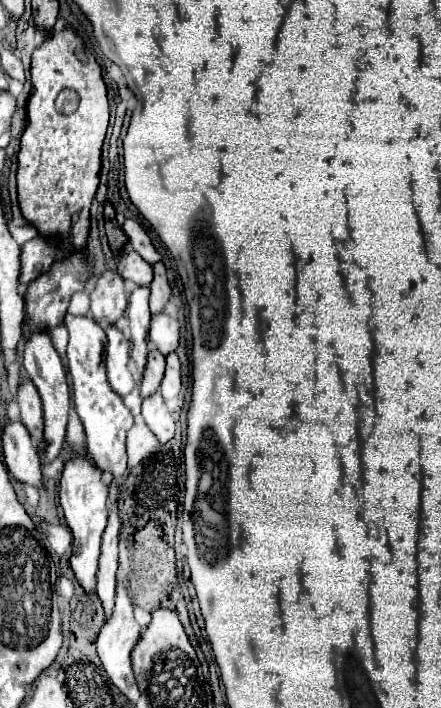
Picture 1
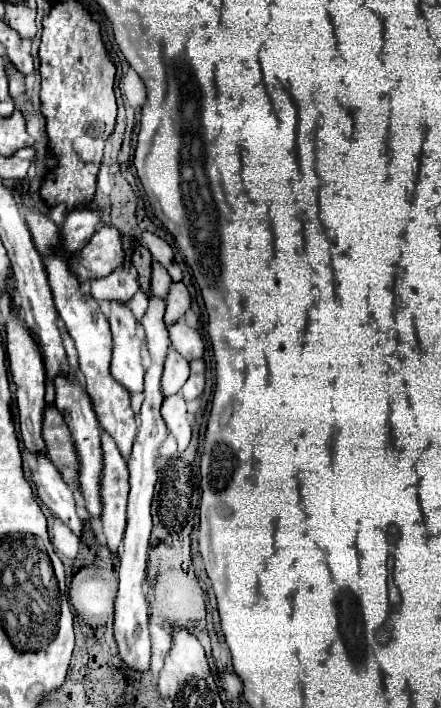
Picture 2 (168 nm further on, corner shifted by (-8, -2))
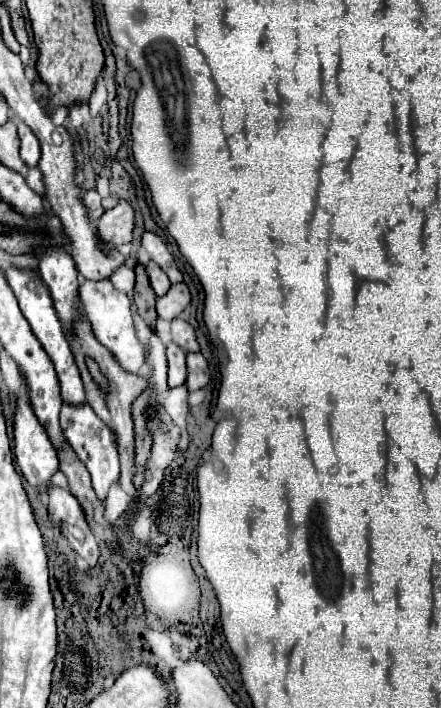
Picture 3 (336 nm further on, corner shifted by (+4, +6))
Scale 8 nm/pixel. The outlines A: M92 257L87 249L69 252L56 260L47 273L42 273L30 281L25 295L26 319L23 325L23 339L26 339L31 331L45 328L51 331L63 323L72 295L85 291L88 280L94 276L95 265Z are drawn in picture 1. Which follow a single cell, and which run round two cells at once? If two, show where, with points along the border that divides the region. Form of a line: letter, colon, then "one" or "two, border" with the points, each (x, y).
A: one

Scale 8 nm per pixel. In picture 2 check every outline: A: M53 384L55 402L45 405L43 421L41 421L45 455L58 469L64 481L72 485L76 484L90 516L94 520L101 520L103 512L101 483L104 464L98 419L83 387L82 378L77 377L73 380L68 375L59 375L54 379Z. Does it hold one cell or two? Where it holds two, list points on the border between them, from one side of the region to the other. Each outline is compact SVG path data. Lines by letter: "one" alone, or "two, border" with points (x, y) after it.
A: two, border (54, 404), (71, 435), (77, 459), (76, 483)

